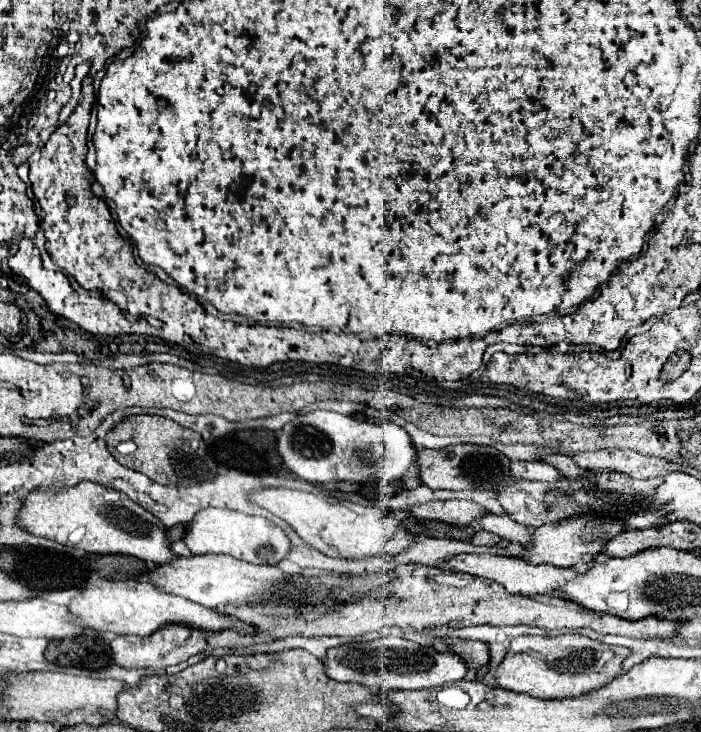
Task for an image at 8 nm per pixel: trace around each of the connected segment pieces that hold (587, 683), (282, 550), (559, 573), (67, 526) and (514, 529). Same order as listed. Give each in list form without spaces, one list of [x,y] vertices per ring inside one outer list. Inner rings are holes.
[[[584,634],[566,636],[518,636],[512,640],[504,660],[496,668],[496,682],[500,688],[524,692],[538,698],[568,698],[596,690],[622,672],[628,648],[608,646]]]
[[[204,508],[190,522],[184,544],[192,554],[230,554],[252,564],[278,564],[290,552],[290,540],[276,524],[260,516],[248,516],[224,508]]]
[[[456,554],[446,562],[446,566],[450,570],[456,570],[456,572],[466,572],[466,574],[472,574],[472,576],[488,578],[492,582],[502,584],[508,592],[524,594],[524,596],[554,592],[564,582],[572,580],[576,576],[576,572],[572,568],[556,568],[556,566],[548,566],[548,564],[532,566],[522,558],[508,558],[508,556],[494,556],[494,554]]]
[[[80,482],[64,490],[30,492],[26,502],[22,502],[22,510],[18,510],[18,526],[30,534],[94,554],[128,554],[148,564],[162,564],[176,558],[168,548],[166,526],[154,514],[138,506],[124,492],[94,482]]]
[[[484,514],[476,526],[480,526],[482,530],[488,530],[492,534],[498,534],[500,538],[506,538],[514,544],[520,544],[520,546],[528,546],[530,544],[530,534],[526,532],[526,526],[518,524],[518,522],[512,522],[512,518],[508,516],[496,516],[496,514]]]

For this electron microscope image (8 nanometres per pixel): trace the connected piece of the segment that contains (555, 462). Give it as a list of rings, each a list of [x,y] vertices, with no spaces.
[[[542,452],[540,454],[540,460],[552,464],[554,468],[560,470],[560,474],[564,474],[566,478],[578,478],[584,474],[584,470],[580,470],[570,456],[564,456],[564,454],[552,454],[552,452]]]

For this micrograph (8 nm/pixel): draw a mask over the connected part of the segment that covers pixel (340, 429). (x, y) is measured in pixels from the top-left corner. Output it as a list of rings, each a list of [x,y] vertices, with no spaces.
[[[314,410],[290,420],[280,430],[278,452],[298,478],[312,484],[340,480],[366,482],[374,478],[394,482],[416,460],[410,436],[394,422],[360,422],[332,410]]]

